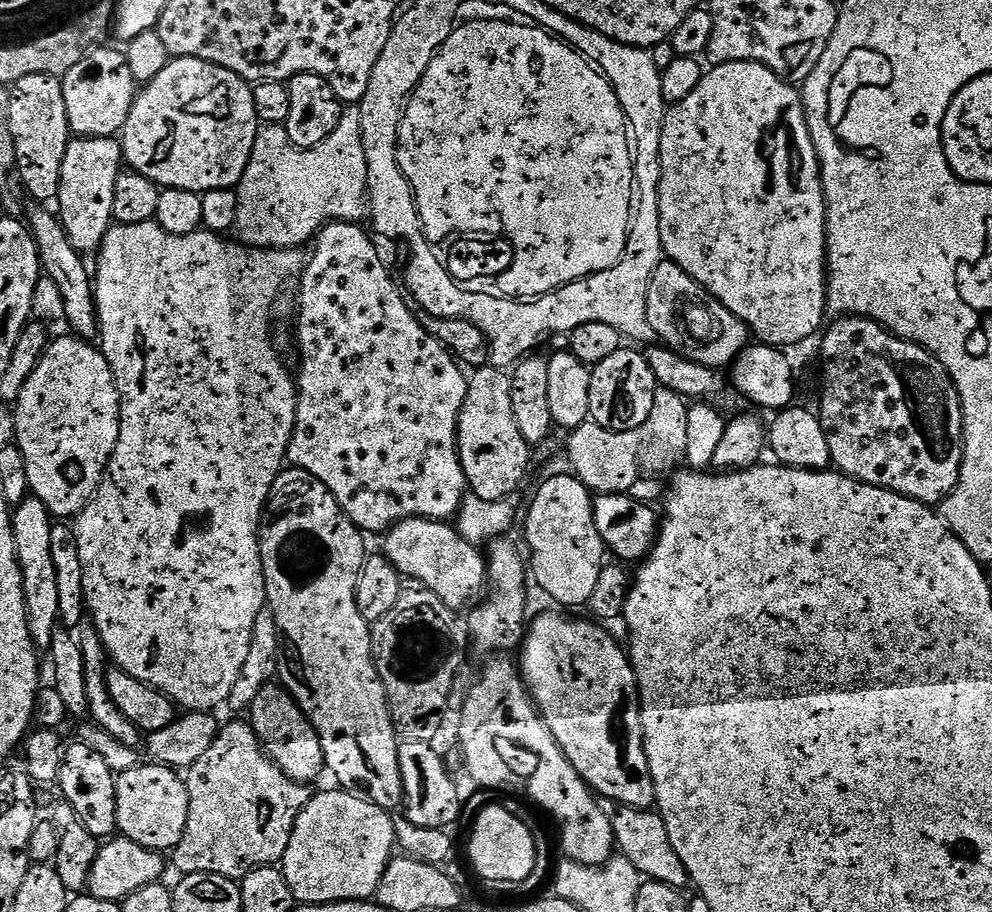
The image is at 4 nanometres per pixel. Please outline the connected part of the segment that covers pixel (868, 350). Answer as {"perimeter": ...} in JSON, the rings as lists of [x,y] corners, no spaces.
{"perimeter":[[[848,314],[840,319],[844,320],[838,321],[832,329],[829,327],[823,333],[823,336],[825,335],[824,345],[820,348],[820,368],[824,373],[820,376],[818,415],[826,430],[826,440],[830,442],[832,464],[845,476],[852,476],[855,480],[897,492],[906,498],[917,500],[929,506],[943,505],[944,499],[958,486],[960,467],[964,461],[964,408],[960,405],[960,395],[953,385],[951,376],[941,366],[939,360],[931,352],[921,348],[919,344],[911,344],[908,340],[901,340],[899,336],[892,335],[888,329],[880,324],[866,320],[862,316]]]}

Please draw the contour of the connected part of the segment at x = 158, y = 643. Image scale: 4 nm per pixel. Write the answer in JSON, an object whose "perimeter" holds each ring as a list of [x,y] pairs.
{"perimeter":[[[147,220],[147,221],[146,221],[146,222],[138,222],[138,223],[137,223],[137,224],[118,224],[118,223],[113,223],[113,225],[112,225],[112,227],[111,227],[111,228],[109,228],[109,230],[108,230],[108,232],[107,232],[107,234],[105,234],[105,236],[104,236],[104,240],[103,240],[103,242],[102,242],[102,243],[101,243],[101,244],[100,244],[100,246],[99,246],[99,249],[98,249],[98,255],[97,255],[97,256],[96,256],[96,257],[95,257],[95,259],[96,259],[96,258],[97,258],[97,260],[96,260],[96,268],[95,268],[95,264],[94,264],[94,291],[95,291],[95,293],[96,293],[96,310],[97,310],[97,313],[98,313],[98,319],[99,319],[99,322],[100,322],[100,334],[99,334],[99,339],[100,339],[100,340],[101,340],[101,341],[103,341],[103,340],[104,340],[104,344],[103,344],[103,343],[102,343],[102,351],[103,351],[103,353],[104,353],[104,357],[106,357],[106,359],[108,359],[108,361],[109,361],[109,362],[110,362],[110,366],[111,366],[111,367],[112,367],[112,373],[113,373],[113,374],[114,374],[114,378],[115,378],[115,379],[116,379],[116,385],[117,385],[117,386],[118,386],[118,390],[119,390],[119,391],[120,391],[120,398],[121,398],[121,402],[120,402],[120,437],[119,437],[119,438],[118,438],[118,442],[117,442],[117,443],[116,443],[116,449],[115,449],[115,450],[114,450],[114,454],[113,454],[113,455],[112,455],[112,461],[110,461],[110,462],[109,462],[109,463],[108,463],[108,471],[107,471],[107,472],[105,472],[105,473],[104,473],[104,480],[103,480],[103,481],[102,481],[102,483],[101,483],[101,484],[100,484],[100,485],[99,485],[99,486],[98,486],[98,490],[97,490],[97,491],[96,491],[96,493],[95,493],[95,494],[94,494],[94,498],[93,498],[93,499],[92,499],[92,501],[90,501],[90,502],[89,502],[89,504],[87,504],[87,505],[86,505],[86,506],[85,506],[85,508],[84,508],[84,509],[83,509],[83,510],[81,510],[81,512],[80,512],[80,514],[79,514],[79,516],[77,516],[77,517],[75,517],[75,520],[74,520],[74,531],[75,531],[75,536],[76,536],[76,538],[77,538],[77,548],[78,548],[78,556],[80,556],[80,558],[81,558],[81,565],[82,565],[82,582],[83,582],[83,583],[84,583],[84,602],[85,602],[85,605],[86,605],[86,608],[87,608],[87,611],[88,611],[88,612],[89,612],[89,613],[90,613],[90,618],[91,618],[91,620],[92,620],[92,622],[94,622],[94,624],[95,624],[95,627],[96,627],[96,629],[97,629],[97,631],[98,631],[98,632],[99,632],[99,634],[100,634],[100,636],[101,636],[101,640],[102,640],[102,641],[103,641],[103,643],[104,643],[104,645],[105,645],[105,647],[106,647],[106,648],[107,648],[107,654],[108,654],[108,656],[109,656],[109,657],[110,657],[110,660],[111,660],[111,663],[112,663],[112,664],[113,664],[113,665],[115,665],[115,667],[116,667],[116,668],[117,668],[117,669],[119,669],[119,671],[122,671],[122,672],[124,672],[124,673],[125,673],[125,674],[127,674],[127,676],[133,676],[133,678],[134,678],[134,679],[135,679],[135,680],[141,680],[141,681],[142,681],[142,682],[143,682],[143,683],[144,683],[144,684],[148,684],[148,685],[150,685],[150,687],[152,687],[152,688],[156,688],[156,689],[157,689],[157,690],[158,690],[158,691],[160,691],[160,692],[165,692],[165,693],[166,693],[166,695],[168,695],[168,696],[169,696],[169,697],[170,697],[170,698],[171,698],[171,700],[173,700],[173,699],[174,699],[174,698],[175,698],[175,697],[176,697],[176,696],[178,696],[178,690],[180,690],[180,688],[182,688],[182,676],[184,676],[184,672],[192,672],[192,670],[194,670],[194,668],[202,668],[202,670],[204,670],[204,668],[206,668],[206,666],[208,666],[208,664],[210,664],[210,662],[218,662],[218,660],[214,660],[214,656],[244,656],[244,657],[246,657],[246,658],[247,658],[247,657],[249,657],[249,653],[250,653],[250,646],[251,646],[251,640],[252,640],[252,639],[253,639],[253,638],[254,638],[254,634],[255,634],[255,619],[256,619],[256,618],[258,618],[258,614],[260,614],[260,613],[261,613],[261,612],[262,612],[262,610],[263,610],[263,609],[264,609],[264,607],[265,607],[265,606],[266,606],[266,605],[267,605],[267,603],[268,603],[268,595],[267,595],[267,594],[266,594],[266,586],[267,586],[267,585],[268,585],[268,583],[267,583],[267,582],[266,582],[266,578],[265,578],[265,577],[264,577],[264,567],[263,567],[263,566],[262,566],[262,554],[261,554],[261,553],[260,553],[260,525],[261,525],[261,523],[262,523],[262,521],[263,521],[263,519],[264,519],[264,509],[265,509],[265,508],[267,508],[267,507],[268,507],[268,495],[269,495],[269,494],[270,494],[270,490],[271,490],[271,489],[272,489],[272,487],[273,487],[273,486],[274,486],[274,482],[275,482],[275,481],[276,481],[276,478],[277,478],[277,475],[278,475],[278,473],[279,473],[279,472],[280,472],[280,471],[281,471],[281,469],[283,469],[283,468],[284,468],[284,467],[285,467],[285,464],[286,464],[286,457],[287,457],[287,454],[288,454],[288,443],[289,443],[289,442],[290,442],[290,441],[291,441],[291,440],[292,440],[292,431],[294,431],[294,430],[295,430],[295,429],[296,429],[296,401],[297,401],[297,399],[298,399],[298,384],[297,384],[297,381],[296,381],[296,380],[295,380],[295,379],[294,379],[294,376],[293,376],[293,373],[292,373],[292,376],[291,376],[291,374],[290,374],[290,373],[288,373],[288,368],[287,368],[287,366],[286,366],[286,365],[284,365],[284,360],[283,360],[283,358],[282,358],[282,357],[280,357],[280,352],[279,352],[279,350],[278,350],[278,349],[276,349],[276,344],[275,344],[275,342],[274,342],[274,341],[272,341],[272,315],[274,315],[274,314],[275,314],[275,312],[276,312],[276,303],[278,303],[278,302],[279,302],[279,300],[280,300],[280,299],[282,299],[282,298],[283,298],[283,296],[284,296],[284,295],[286,295],[286,294],[287,294],[287,292],[288,292],[288,287],[290,287],[290,286],[291,286],[291,284],[292,284],[292,283],[293,283],[293,284],[292,284],[292,287],[293,287],[293,285],[295,285],[295,284],[296,284],[296,283],[297,283],[297,281],[299,281],[299,280],[300,280],[300,279],[301,279],[301,277],[303,277],[303,274],[304,274],[304,270],[305,270],[305,267],[306,267],[306,256],[303,256],[303,254],[302,254],[302,253],[303,253],[303,251],[301,251],[301,249],[300,249],[300,248],[254,248],[254,247],[251,247],[251,246],[249,246],[249,245],[247,245],[247,244],[245,244],[245,243],[243,243],[243,242],[237,242],[237,241],[236,241],[236,240],[235,240],[235,242],[236,242],[236,244],[235,244],[235,242],[234,242],[234,241],[232,241],[232,240],[228,240],[228,239],[232,239],[232,238],[225,238],[225,237],[224,237],[224,236],[223,236],[223,235],[220,235],[220,234],[217,234],[217,233],[214,233],[214,232],[209,232],[209,231],[207,231],[207,230],[201,230],[201,231],[199,231],[199,232],[195,232],[195,233],[194,233],[194,234],[186,234],[186,235],[185,235],[185,236],[179,236],[179,235],[178,235],[178,234],[170,234],[170,233],[169,233],[169,232],[167,232],[167,231],[166,231],[166,230],[162,230],[162,226],[161,226],[161,225],[160,225],[160,224],[158,224],[158,223],[156,223],[156,221],[155,221],[155,220]]]}

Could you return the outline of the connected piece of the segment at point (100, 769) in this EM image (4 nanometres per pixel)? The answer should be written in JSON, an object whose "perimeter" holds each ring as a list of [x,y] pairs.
{"perimeter":[[[89,743],[69,745],[65,749],[58,786],[62,788],[63,799],[97,839],[109,839],[119,831],[115,771],[108,760]]]}

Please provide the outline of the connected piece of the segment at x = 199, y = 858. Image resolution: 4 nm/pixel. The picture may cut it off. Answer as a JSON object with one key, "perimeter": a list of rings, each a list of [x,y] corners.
{"perimeter":[[[240,718],[232,719],[236,720],[230,721],[228,725],[225,723],[219,729],[210,750],[187,769],[186,783],[192,809],[188,812],[188,829],[171,853],[180,874],[189,872],[222,874],[239,882],[249,876],[255,868],[279,865],[290,846],[296,819],[308,805],[309,785],[299,780],[292,780],[284,773],[264,751],[251,723],[244,721],[243,724]]]}

